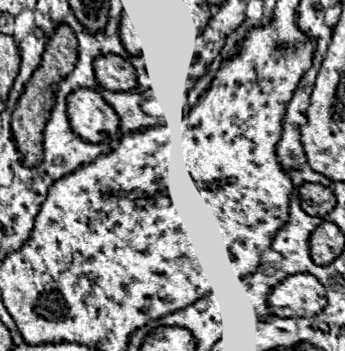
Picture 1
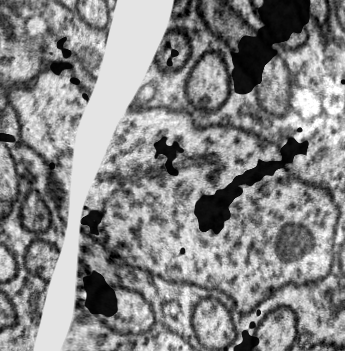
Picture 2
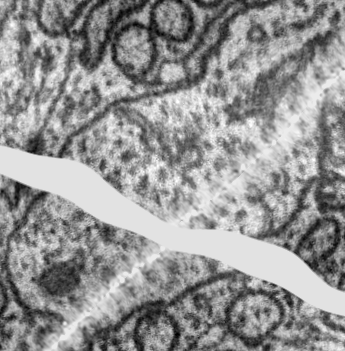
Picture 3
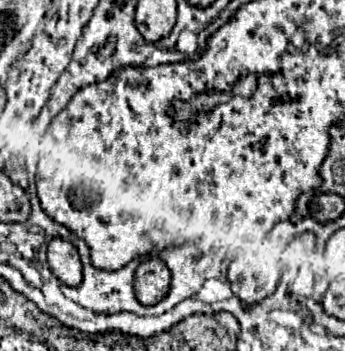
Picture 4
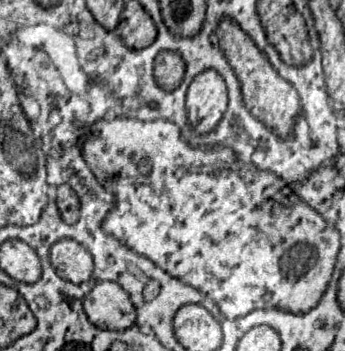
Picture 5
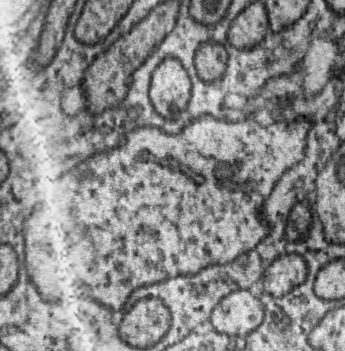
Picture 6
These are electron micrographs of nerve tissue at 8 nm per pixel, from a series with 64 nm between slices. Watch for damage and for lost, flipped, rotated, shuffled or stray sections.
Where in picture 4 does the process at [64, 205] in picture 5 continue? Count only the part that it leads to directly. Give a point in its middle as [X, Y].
[326, 207]

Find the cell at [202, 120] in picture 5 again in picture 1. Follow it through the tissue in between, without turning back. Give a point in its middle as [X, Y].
[95, 119]

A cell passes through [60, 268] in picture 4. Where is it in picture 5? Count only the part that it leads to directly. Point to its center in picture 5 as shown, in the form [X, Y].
[259, 349]

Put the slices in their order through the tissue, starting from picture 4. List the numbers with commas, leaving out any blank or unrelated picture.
4, 3, 1, 2, 6, 5

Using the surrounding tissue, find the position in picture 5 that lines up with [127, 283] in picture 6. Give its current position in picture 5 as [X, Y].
[224, 291]

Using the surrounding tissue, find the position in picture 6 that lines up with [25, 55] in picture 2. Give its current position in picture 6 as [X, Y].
[324, 70]

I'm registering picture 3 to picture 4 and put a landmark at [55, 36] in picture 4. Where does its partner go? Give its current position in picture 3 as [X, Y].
[31, 94]

